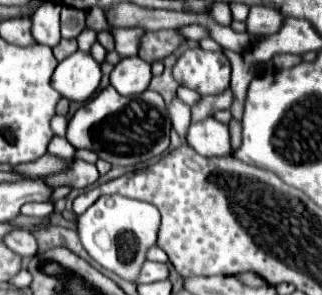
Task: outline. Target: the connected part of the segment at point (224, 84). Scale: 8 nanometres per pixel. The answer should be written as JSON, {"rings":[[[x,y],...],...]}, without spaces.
{"rings":[[[187,48],[173,66],[173,78],[201,96],[221,94],[229,88],[231,64],[223,52],[209,52],[203,48]]]}

